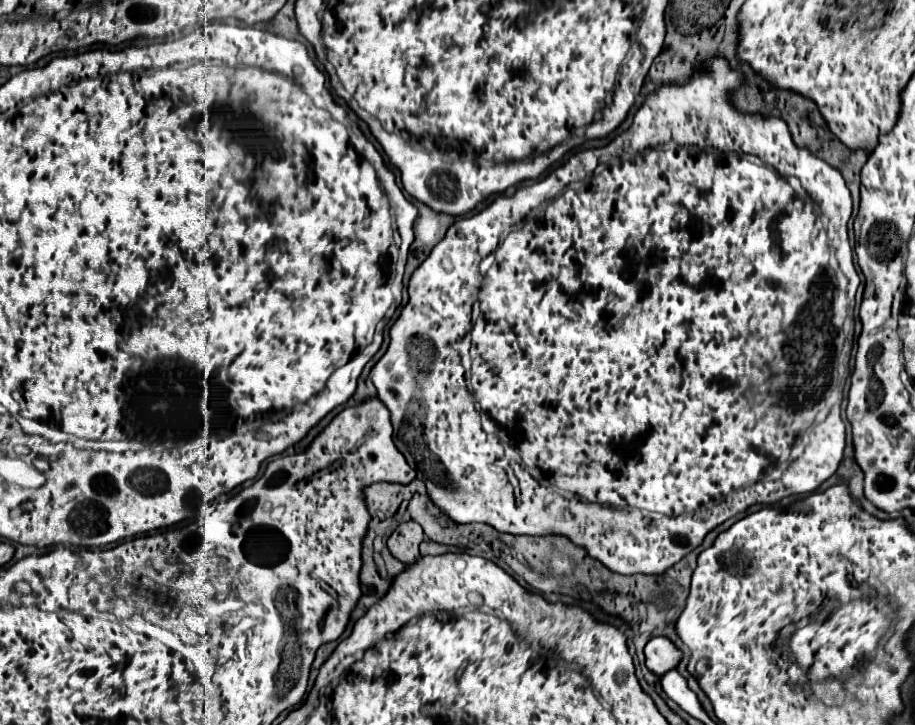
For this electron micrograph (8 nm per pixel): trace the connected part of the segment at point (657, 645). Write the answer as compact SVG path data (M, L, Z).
M652 637L646 645L646 665L652 673L664 675L680 661L680 651L668 637Z

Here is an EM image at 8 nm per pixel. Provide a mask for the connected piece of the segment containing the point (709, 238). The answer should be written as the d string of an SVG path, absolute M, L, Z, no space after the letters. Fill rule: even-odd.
M714 55L714 57L708 57L708 59L704 59L704 61L702 61L702 63L698 63L698 65L696 65L696 69L694 69L694 71L692 71L692 75L690 75L690 79L688 79L688 81L686 81L686 83L684 83L684 85L680 85L680 83L664 83L664 85L660 85L660 87L656 87L656 89L654 89L654 91L652 91L652 93L650 93L650 95L648 95L648 97L646 97L646 101L644 101L644 105L642 105L642 107L640 107L640 109L638 109L638 113L636 113L636 115L634 115L634 121L632 121L632 125L630 125L630 129L628 129L628 131L624 131L624 133L620 133L620 135L616 135L616 137L614 137L614 139L612 139L612 143L608 143L608 145L606 145L606 147L600 147L600 149L586 149L586 151L580 151L580 153L576 153L576 155L572 155L572 157L570 157L570 159L568 159L568 163L564 163L564 165L560 165L560 167L558 167L558 169L554 169L554 171L550 171L550 173L548 173L548 177L544 177L544 179L542 179L542 181L538 181L538 183L532 183L532 185L524 185L524 187L520 187L520 189L518 189L518 191L516 191L516 193L514 193L514 195L512 195L512 197L506 197L506 195L500 195L500 197L496 197L496 199L494 199L494 201L492 201L492 203L490 203L490 205L488 205L488 207L486 207L486 209L484 209L484 211L480 211L480 213L478 213L478 215L474 215L474 217L466 217L466 219L460 219L460 221L456 221L456 223L452 223L452 225L450 225L450 229L448 229L448 233L446 233L446 237L444 237L444 239L442 239L442 241L440 241L440 243L438 243L438 245L436 245L436 247L434 247L434 249L432 249L432 253L430 253L430 255L428 255L428 259L426 259L426 261L424 261L424 263L422 263L422 265L420 265L420 267L418 267L418 269L416 269L416 271L414 271L414 273L412 273L412 277L410 277L410 285L408 285L408 293L410 293L410 301L408 301L408 303L406 303L406 307L404 307L404 309L402 309L402 313L400 313L400 317L398 317L398 319L396 319L396 323L394 323L394 325L392 325L392 329L390 329L390 339L392 339L392 341L390 341L390 347L388 347L388 351L386 351L386 353L384 353L384 355L382 355L382 359L380 359L380 361L378 361L378 363L376 363L376 365L374 365L374 367L372 367L372 371L370 371L370 379L372 379L372 383L374 383L374 387L376 387L376 389L378 389L378 397L380 397L380 399L382 399L382 401L384 401L384 405L386 405L386 407L388 407L388 409L390 409L390 413L392 413L392 425L394 425L394 443L396 443L396 447L398 447L398 451L400 451L400 453L402 453L402 455L404 455L404 457L406 457L406 459L408 459L408 463L410 463L410 465L412 465L412 467L416 467L416 473L418 473L418 477L420 477L420 479L422 479L422 481L424 481L424 483L426 483L426 489L428 489L428 495L430 495L430 499L432 499L432 503L434 503L434 505L436 505L436 507L438 507L438 509L440 509L440 511L444 511L444 513L446 513L446 515L448 515L448 517L450 517L450 519L452 519L452 521L456 521L456 523L488 523L488 525L492 525L492 527L494 527L494 529L496 529L496 531L500 531L500 533L512 533L512 535L548 535L548 533L560 533L560 535L566 535L566 537L570 537L570 539L572 539L572 543L576 543L576 545L582 545L582 547L586 547L586 549L588 549L588 553L590 553L590 555L592 555L592 557L594 557L594 559L598 559L598 561L600 561L600 563L604 563L604 565L606 565L606 567L608 567L608 569L610 569L610 571L614 571L614 573L620 573L620 575L636 575L636 573L652 573L652 575L660 575L660 573L664 573L664 571L666 571L666 569L668 569L668 567L672 567L672 565L674 565L674 563L678 563L678 561L680 561L680 559L682 559L682 557L684 557L684 555L688 555L688 553L690 553L690 551L692 551L692 549L696 549L696 547L698 547L698 545L700 545L700 543L702 543L702 539L704 539L704 537L706 537L706 533L708 533L708 531L712 531L712 529L714 529L714 527L718 527L718 525L720 525L720 523L724 523L724 521L726 521L726 519L730 519L730 517L734 517L734 515L738 515L738 513L742 513L742 511L746 511L746 507L750 507L750 505L754 505L754 504L757 504L757 503L759 503L759 504L767 504L767 505L771 505L771 504L775 504L775 503L776 503L776 501L780 501L780 499L782 499L782 497L788 497L788 495L794 495L794 493L812 493L812 492L814 492L814 491L816 491L816 489L818 489L818 487L820 487L820 485L822 485L822 483L824 483L824 481L826 481L826 479L828 479L828 477L832 477L832 475L834 475L834 473L836 473L836 469L838 469L838 465L840 465L840 461L842 461L842 453L844 453L844 421L843 421L843 420L842 420L842 417L841 417L841 403L842 403L842 397L843 397L843 396L842 396L842 390L841 390L841 388L840 388L840 391L839 391L839 392L838 392L838 390L839 390L839 388L838 388L838 389L837 389L837 390L834 390L834 388L830 388L830 387L842 387L842 381L840 381L840 373L838 373L838 365L836 365L836 359L838 359L838 355L840 355L840 349L842 349L842 347L844 347L844 343L846 343L846 341L844 341L844 339L846 339L846 335L844 335L844 329L842 329L842 325L844 325L844 317L846 317L846 315L848 315L848 305L846 305L846 309L844 309L844 299L849 299L849 302L850 302L850 306L851 306L851 307L854 307L854 304L855 304L855 295L856 295L856 289L858 289L858 283L860 283L860 277L858 277L858 273L856 273L856 269L854 269L854 257L852 257L852 247L850 247L850 243L848 243L848 227L846 227L846 225L848 225L848 219L850 219L850 215L852 215L852 199L850 199L850 191L848 191L848 187L846 187L846 181L844 181L844 177L842 177L842 173L840 173L840 171L838 171L838 169L836 169L836 167L832 167L832 165L828 165L828 163L826 163L826 161L822 161L822 159L820 159L820 157L816 157L816 155L812 155L812 151L810 151L810 149L804 149L804 147L798 147L798 145L794 145L794 141L792 141L792 135L790 135L790 131L788 131L788 125L786 125L786 123L784 123L784 119L778 119L778 117L766 117L766 115L760 115L760 113L744 113L744 111L740 111L740 109L738 109L738 107L736 107L736 105L734 105L734 103L732 103L732 95L734 95L734 93L736 93L736 91L738 91L738 89L740 89L740 87L742 87L742 85L744 85L744 81L746 81L746 79L744 79L744 73L740 73L740 71L736 71L736 69L730 69L730 63L728 63L728 59L726 59L726 57L724 57L724 55ZM498 247L502 247L502 251L504 251L504 265L506 265L506 275L504 275L504 271L500 271L500 291L498 291L498 293L500 293L500 295L498 295L498 301L490 301L490 299L488 299L488 301L482 301L482 303L486 303L486 305L480 305L480 304L479 304L479 302L478 302L478 301L476 301L476 299L478 299L478 297L480 297L480 283L482 283L482 276L483 276L483 277L484 277L484 275L488 275L488 279L492 279L492 275L496 275L496 267L500 267L500 249L498 249ZM490 253L491 253L491 254L493 254L493 255L494 255L494 258L495 258L495 261L494 261L494 265L481 265L481 263L480 263L480 261L482 261L482 259L484 259L484 257L486 257L486 255L490 255ZM472 315L473 315L473 317L478 317L478 316L479 316L479 315L480 315L480 317L478 317L478 321L474 321L474 327L472 327L472 391L474 391L474 395L476 395L476 397L478 397L478 399L475 399L475 397L474 397L474 395L472 395L472 393L470 393L470 391L468 391L468 389L466 389L466 381L464 381L464 368L465 368L465 370L466 370L466 371L465 371L465 377L466 377L466 379L467 379L467 381L469 381L469 380L470 380L470 376L471 376L471 374L470 374L470 369L471 369L471 358L470 358L470 356L469 356L469 351L470 351L470 348L471 348L471 336L470 336L470 334L467 334L467 335L466 335L466 333L468 333L468 331L470 331L470 325L472 325ZM554 487L558 487L558 489L566 489L566 491L570 491L570 493L574 493L574 495L578 495L578 497L582 497L582 499L586 499L586 501L582 501L582 499L578 499L578 497L574 497L574 499L566 499L566 497L564 497L564 495L560 495L560 493L558 493L558 491L554 491Z

